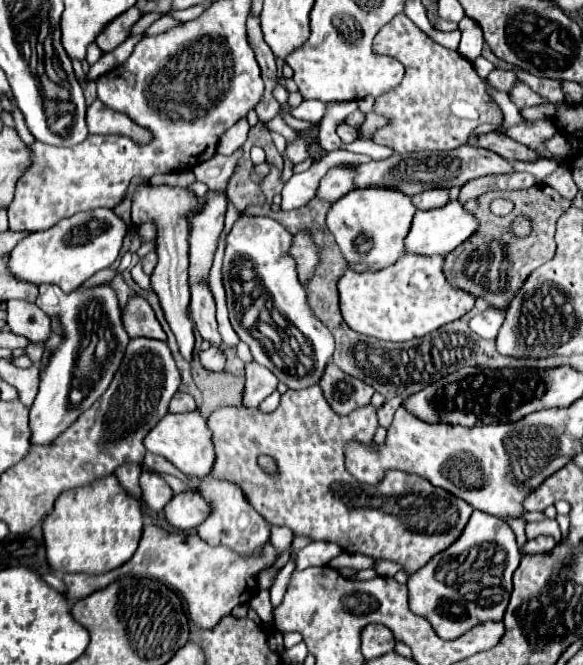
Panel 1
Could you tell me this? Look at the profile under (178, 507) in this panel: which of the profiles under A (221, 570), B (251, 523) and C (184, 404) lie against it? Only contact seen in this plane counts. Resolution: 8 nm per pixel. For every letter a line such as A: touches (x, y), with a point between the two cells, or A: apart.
A: touches (184, 531)
B: touches (209, 502)
C: apart

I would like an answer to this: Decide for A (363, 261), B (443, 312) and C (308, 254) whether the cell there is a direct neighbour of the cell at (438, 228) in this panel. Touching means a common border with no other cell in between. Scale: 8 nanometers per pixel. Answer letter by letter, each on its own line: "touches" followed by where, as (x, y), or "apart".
A: touches (409, 230)
B: touches (424, 254)
C: apart

